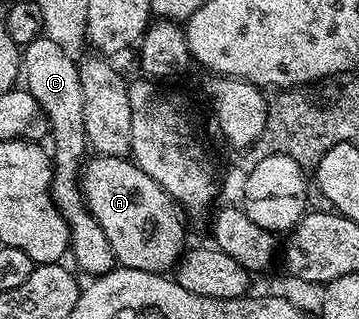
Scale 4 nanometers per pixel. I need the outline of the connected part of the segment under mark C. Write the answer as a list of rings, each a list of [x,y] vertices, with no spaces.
[[[43,36],[36,38],[22,50],[22,82],[48,117],[52,142],[52,199],[68,225],[70,258],[76,261],[77,271],[85,270],[88,276],[105,274],[114,266],[110,240],[106,240],[106,232],[102,232],[80,193],[80,171],[86,151],[86,116],[82,116],[82,80],[78,80],[77,59],[53,40]]]

